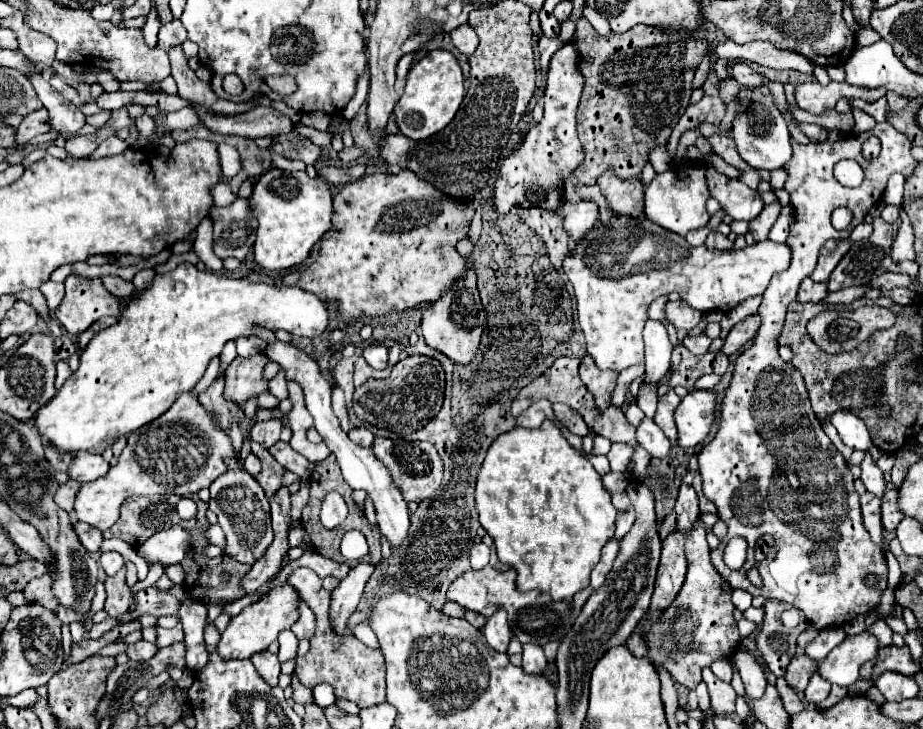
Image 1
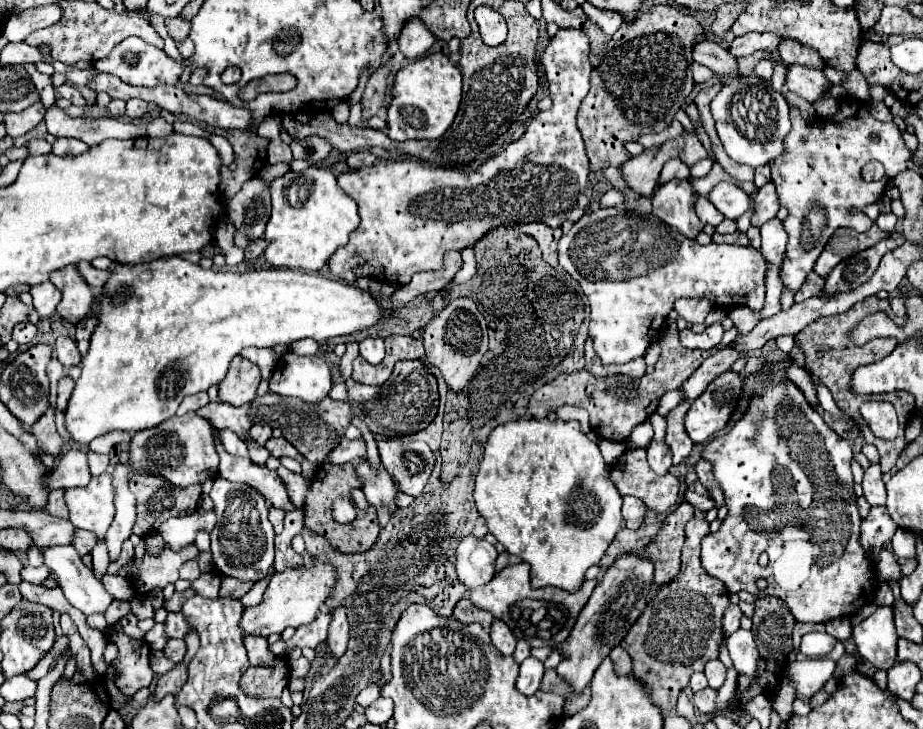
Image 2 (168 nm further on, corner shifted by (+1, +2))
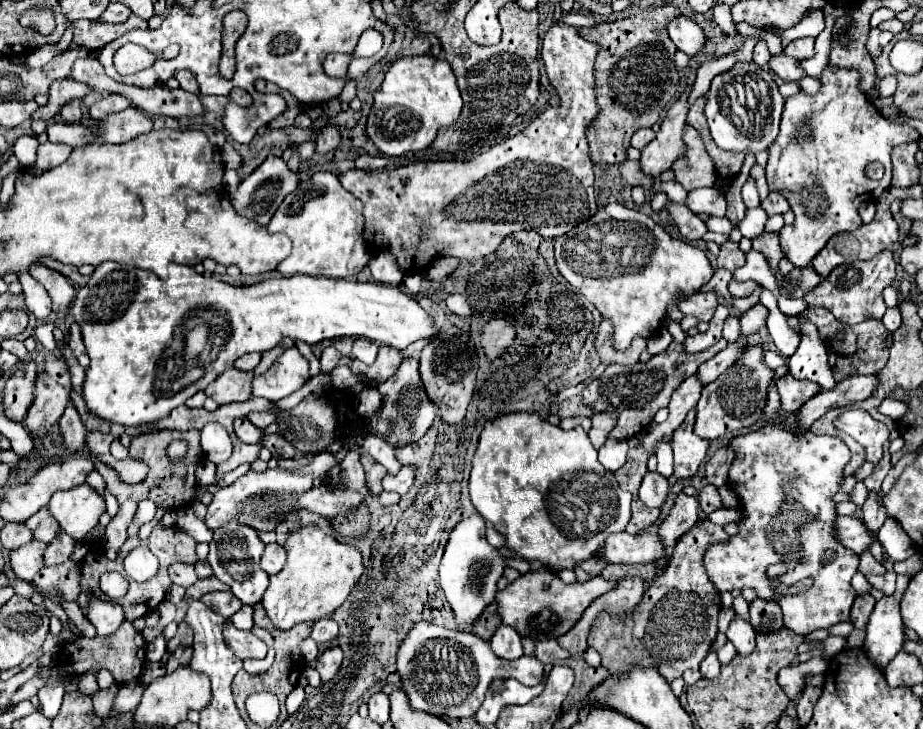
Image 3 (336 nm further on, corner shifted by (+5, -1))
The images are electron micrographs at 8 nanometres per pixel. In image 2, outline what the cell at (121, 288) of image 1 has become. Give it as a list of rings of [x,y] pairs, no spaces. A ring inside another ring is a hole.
[[[77,263],[77,269],[81,271],[81,275],[85,275],[85,279],[89,281],[93,293],[101,295],[103,287],[105,287],[105,281],[109,279],[111,271],[99,271],[99,269],[91,267],[91,263]]]

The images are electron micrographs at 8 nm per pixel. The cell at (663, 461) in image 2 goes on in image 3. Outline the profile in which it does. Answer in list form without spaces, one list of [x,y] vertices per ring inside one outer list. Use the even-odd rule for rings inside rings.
[[[649,472],[643,478],[643,484],[639,488],[639,498],[649,506],[649,508],[661,508],[665,498],[669,494],[669,482],[667,478],[661,478],[661,474]]]

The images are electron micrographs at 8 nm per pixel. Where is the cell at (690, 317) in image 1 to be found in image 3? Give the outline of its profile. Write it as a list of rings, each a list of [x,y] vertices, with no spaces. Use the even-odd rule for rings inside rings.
[[[697,292],[685,300],[679,302],[679,310],[685,314],[685,316],[695,316],[699,320],[705,320],[709,322],[711,316],[715,314],[715,308],[717,308],[717,296],[713,292]]]

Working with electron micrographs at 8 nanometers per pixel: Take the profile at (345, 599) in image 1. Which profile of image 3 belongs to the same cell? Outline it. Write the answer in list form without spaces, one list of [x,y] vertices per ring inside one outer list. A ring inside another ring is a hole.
[[[331,648],[331,650],[319,654],[315,660],[307,662],[307,666],[313,668],[313,670],[317,670],[319,676],[321,676],[321,682],[327,684],[329,680],[333,680],[337,676],[341,660],[343,660],[343,652],[339,648]]]

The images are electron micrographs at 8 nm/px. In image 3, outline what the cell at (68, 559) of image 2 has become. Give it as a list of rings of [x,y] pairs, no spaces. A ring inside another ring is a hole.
[[[93,598],[93,602],[89,602],[87,618],[97,628],[99,636],[109,636],[125,620],[125,614],[117,602],[103,602],[99,598]]]

